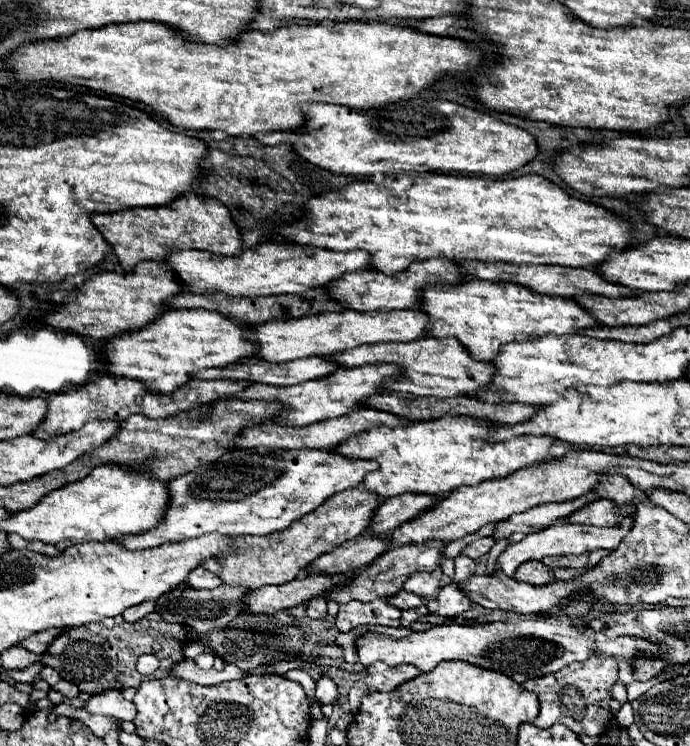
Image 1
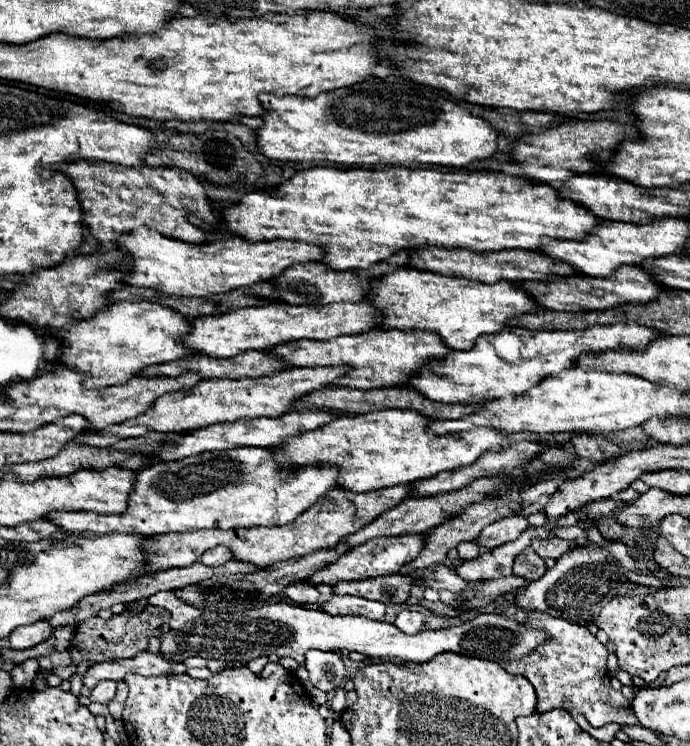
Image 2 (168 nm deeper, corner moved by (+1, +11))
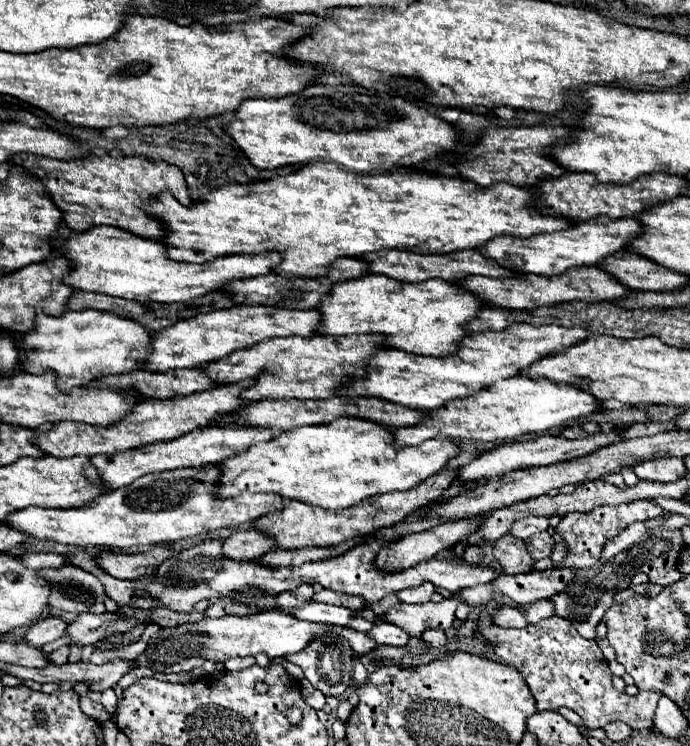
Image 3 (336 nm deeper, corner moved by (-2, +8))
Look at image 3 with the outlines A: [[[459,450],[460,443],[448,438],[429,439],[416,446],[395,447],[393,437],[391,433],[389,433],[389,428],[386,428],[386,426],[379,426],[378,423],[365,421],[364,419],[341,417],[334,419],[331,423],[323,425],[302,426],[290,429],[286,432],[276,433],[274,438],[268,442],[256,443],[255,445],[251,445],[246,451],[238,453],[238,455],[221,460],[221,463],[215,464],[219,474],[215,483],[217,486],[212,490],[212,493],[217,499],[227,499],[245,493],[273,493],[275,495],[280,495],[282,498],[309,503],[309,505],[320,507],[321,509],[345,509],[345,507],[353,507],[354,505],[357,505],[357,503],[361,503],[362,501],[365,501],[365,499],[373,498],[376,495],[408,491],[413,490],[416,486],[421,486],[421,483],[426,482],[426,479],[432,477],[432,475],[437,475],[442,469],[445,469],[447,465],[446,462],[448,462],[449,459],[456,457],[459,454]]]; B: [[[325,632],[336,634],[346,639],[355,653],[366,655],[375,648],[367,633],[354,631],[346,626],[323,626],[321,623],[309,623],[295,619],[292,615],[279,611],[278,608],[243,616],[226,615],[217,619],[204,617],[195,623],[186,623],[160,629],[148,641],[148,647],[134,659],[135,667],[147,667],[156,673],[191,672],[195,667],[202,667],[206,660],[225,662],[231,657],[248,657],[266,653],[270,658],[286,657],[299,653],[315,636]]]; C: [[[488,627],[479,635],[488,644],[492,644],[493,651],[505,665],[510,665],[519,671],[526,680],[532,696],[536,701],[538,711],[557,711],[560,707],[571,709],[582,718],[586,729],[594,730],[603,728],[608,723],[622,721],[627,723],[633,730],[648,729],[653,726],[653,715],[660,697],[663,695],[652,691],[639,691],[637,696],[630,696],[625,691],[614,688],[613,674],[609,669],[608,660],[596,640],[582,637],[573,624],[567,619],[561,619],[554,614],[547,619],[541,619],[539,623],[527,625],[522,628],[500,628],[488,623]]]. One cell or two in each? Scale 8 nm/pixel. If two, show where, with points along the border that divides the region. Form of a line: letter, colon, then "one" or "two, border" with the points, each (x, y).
A: one
B: one
C: one

